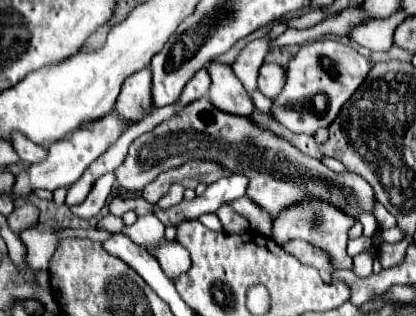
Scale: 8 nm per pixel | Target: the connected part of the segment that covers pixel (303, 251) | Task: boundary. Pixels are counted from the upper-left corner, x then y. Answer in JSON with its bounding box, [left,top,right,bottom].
[283,239,333,281]

